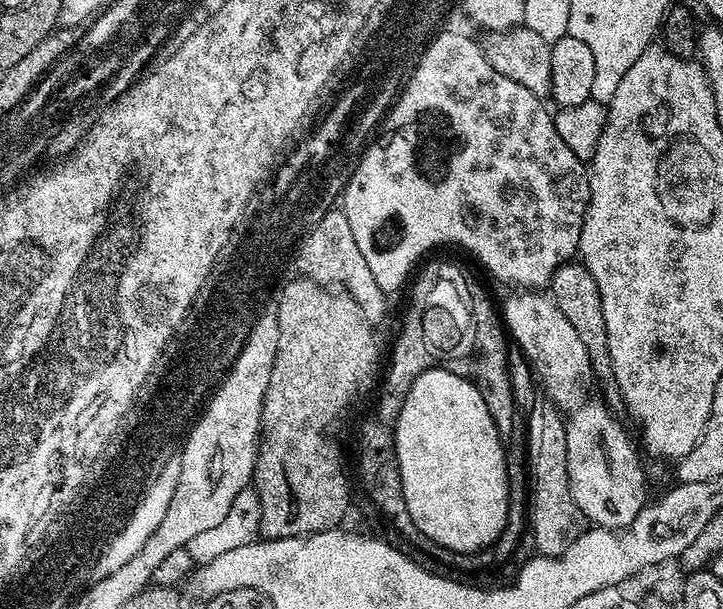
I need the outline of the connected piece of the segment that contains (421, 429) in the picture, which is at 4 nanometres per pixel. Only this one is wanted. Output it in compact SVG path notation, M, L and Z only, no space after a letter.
M433 366L426 369L417 377L413 384L409 386L408 392L405 393L401 412L396 418L396 457L398 458L398 466L400 467L400 477L402 478L402 494L406 498L406 510L410 510L410 518L425 541L433 540L438 547L449 548L452 554L475 554L492 547L492 543L504 533L504 527L508 521L510 477L508 475L508 464L506 463L506 448L504 452L505 441L500 436L499 430L495 428L495 422L491 420L490 412L487 409L485 393L467 375L465 377L459 376L459 371L450 370L454 372L447 372L444 368L447 367Z

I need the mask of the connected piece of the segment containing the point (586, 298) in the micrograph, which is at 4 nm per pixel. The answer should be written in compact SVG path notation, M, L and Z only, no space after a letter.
M569 262L563 264L552 275L550 288L554 293L558 310L562 310L562 314L566 314L566 322L570 322L570 326L574 326L582 346L586 346L586 354L590 354L592 376L595 379L600 379L600 384L604 387L603 403L613 410L619 409L618 406L621 407L622 399L610 362L610 346L606 338L606 318L602 314L602 294L598 294L598 282L594 282L590 270L583 262Z

